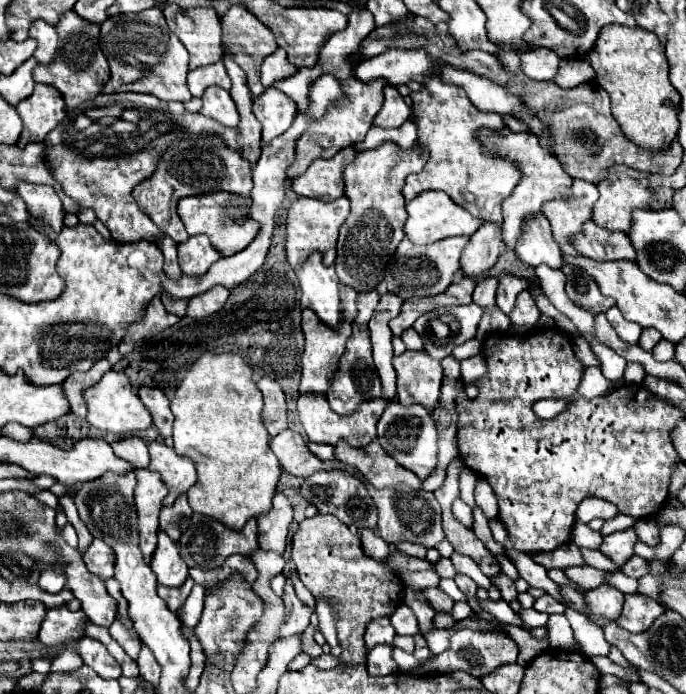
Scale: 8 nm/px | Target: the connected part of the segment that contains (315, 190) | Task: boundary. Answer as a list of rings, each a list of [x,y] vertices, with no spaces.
[[[346,146],[330,160],[322,160],[322,158],[314,160],[310,168],[292,182],[292,190],[298,196],[326,200],[326,202],[344,196],[342,172],[352,162],[354,156],[356,156],[356,148]]]

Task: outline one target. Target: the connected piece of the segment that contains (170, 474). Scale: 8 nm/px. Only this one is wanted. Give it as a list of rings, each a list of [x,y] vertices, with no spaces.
[[[150,442],[150,458],[152,460],[150,460],[148,470],[158,472],[162,482],[168,488],[168,496],[164,498],[164,506],[172,506],[180,494],[186,494],[188,488],[196,484],[194,464],[188,458],[178,456],[174,452],[174,448],[168,448],[166,444]]]

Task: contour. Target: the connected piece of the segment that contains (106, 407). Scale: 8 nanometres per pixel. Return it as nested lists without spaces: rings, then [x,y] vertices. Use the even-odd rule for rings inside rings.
[[[114,370],[106,372],[96,386],[92,386],[84,392],[84,398],[88,402],[88,418],[86,420],[92,426],[96,426],[98,430],[106,430],[106,432],[120,434],[120,436],[132,436],[142,430],[148,430],[152,426],[150,412],[138,398],[138,394],[132,390],[132,384],[124,372],[114,372]]]

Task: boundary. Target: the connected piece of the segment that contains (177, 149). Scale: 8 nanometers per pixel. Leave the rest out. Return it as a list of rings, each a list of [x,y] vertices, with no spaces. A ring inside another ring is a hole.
[[[218,134],[202,136],[200,140],[176,140],[172,142],[164,154],[158,160],[156,172],[140,182],[132,196],[136,198],[140,210],[156,224],[160,226],[166,236],[170,236],[174,242],[184,242],[188,238],[186,228],[180,222],[180,216],[176,214],[176,204],[184,196],[194,194],[208,194],[208,192],[232,192],[240,196],[250,196],[252,190],[252,168],[250,164],[230,148]]]

